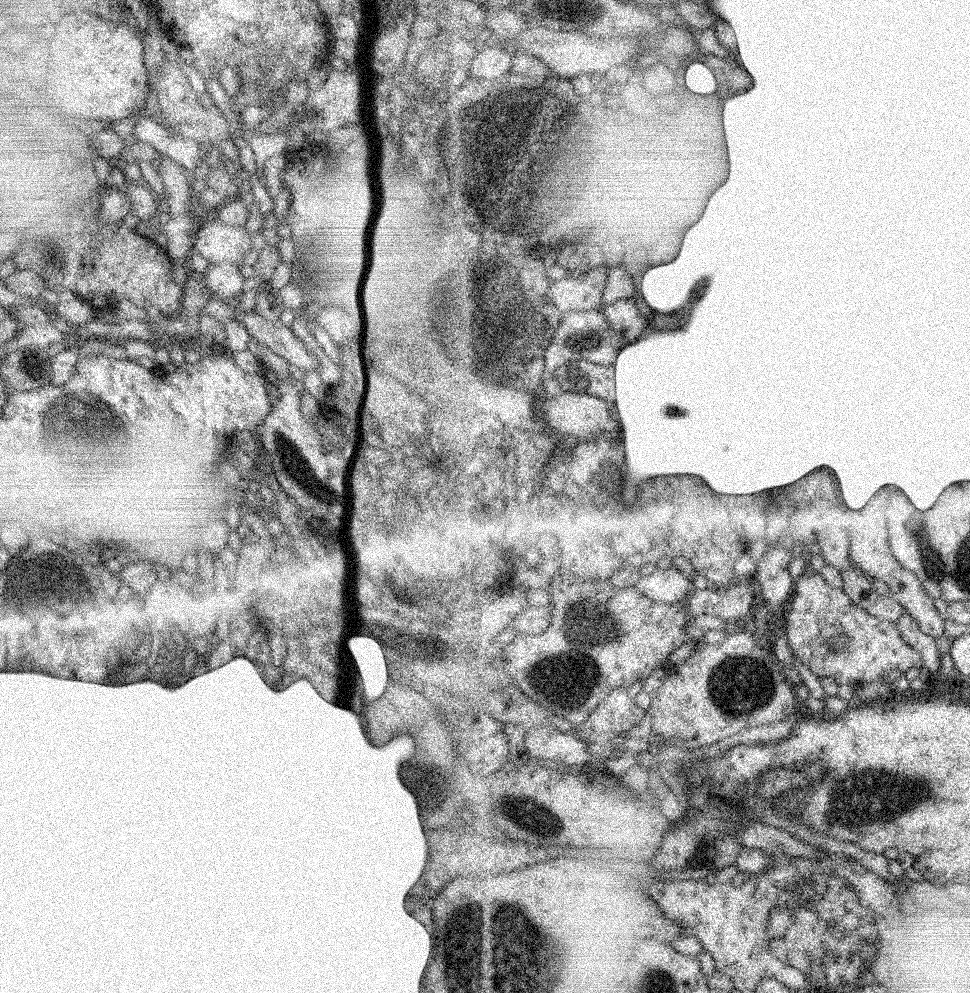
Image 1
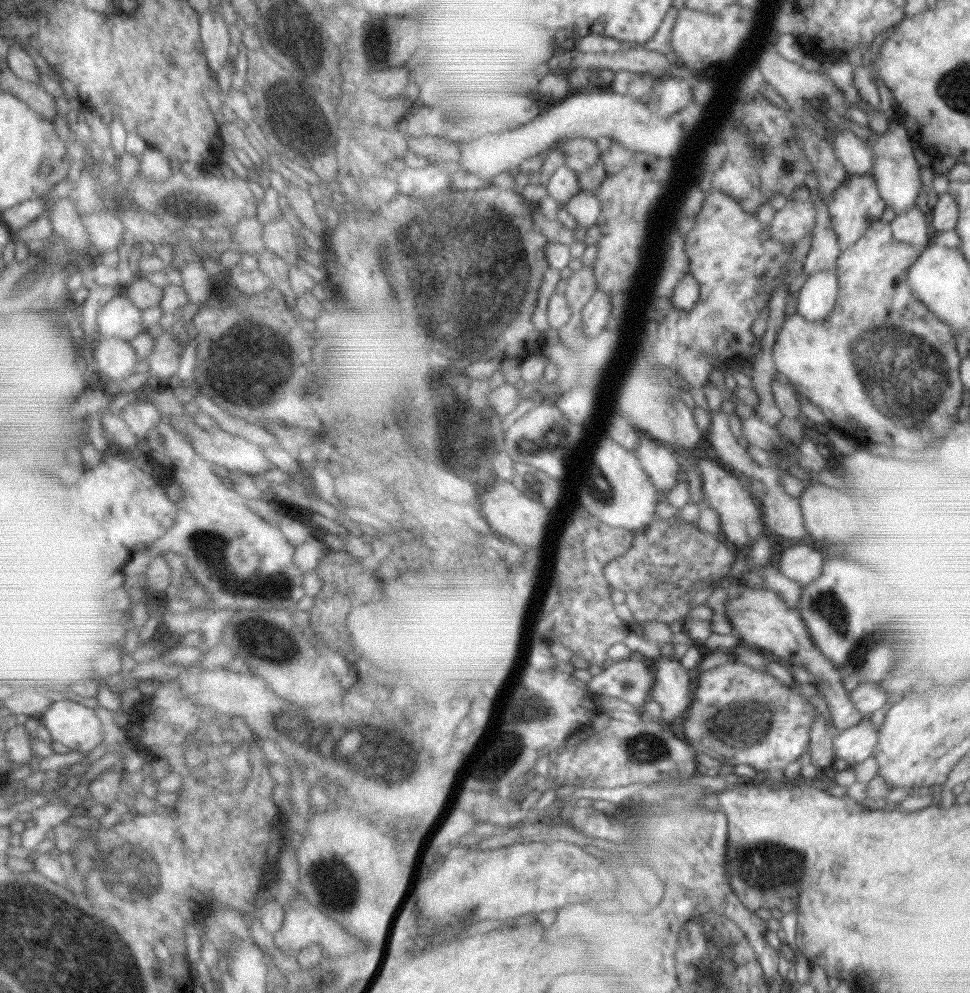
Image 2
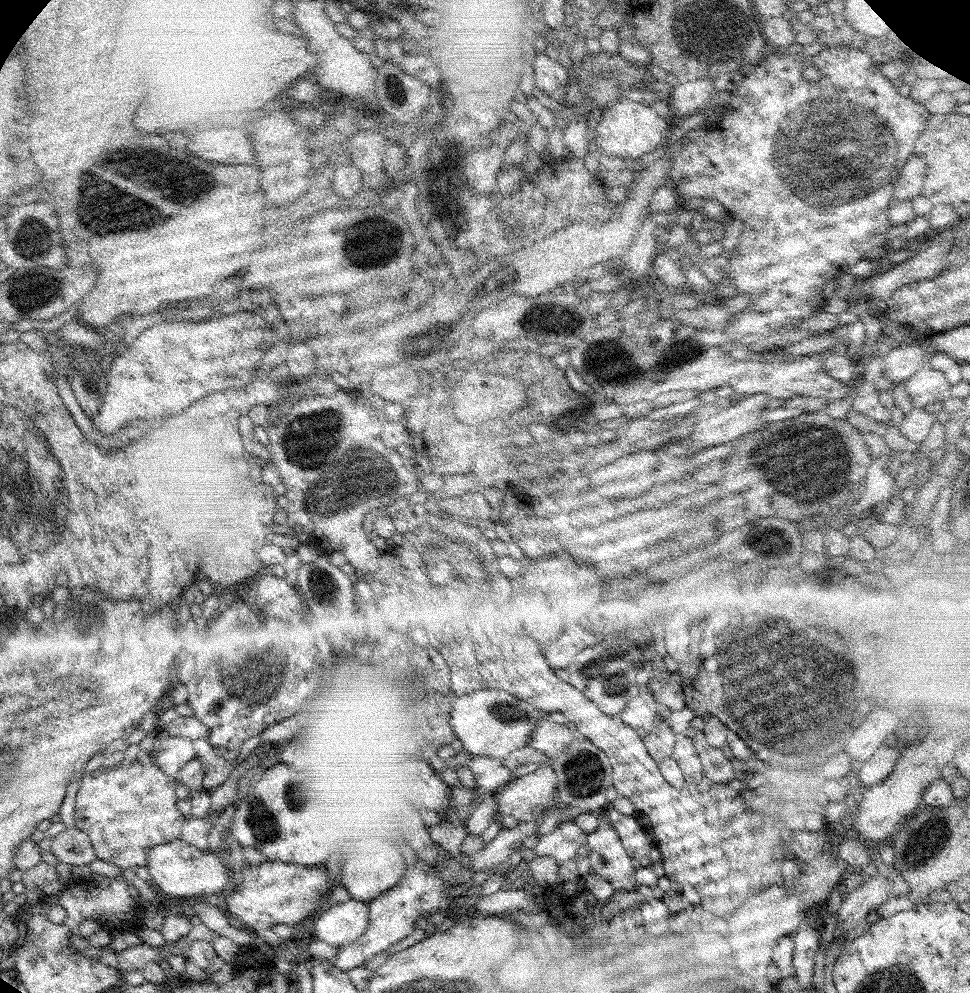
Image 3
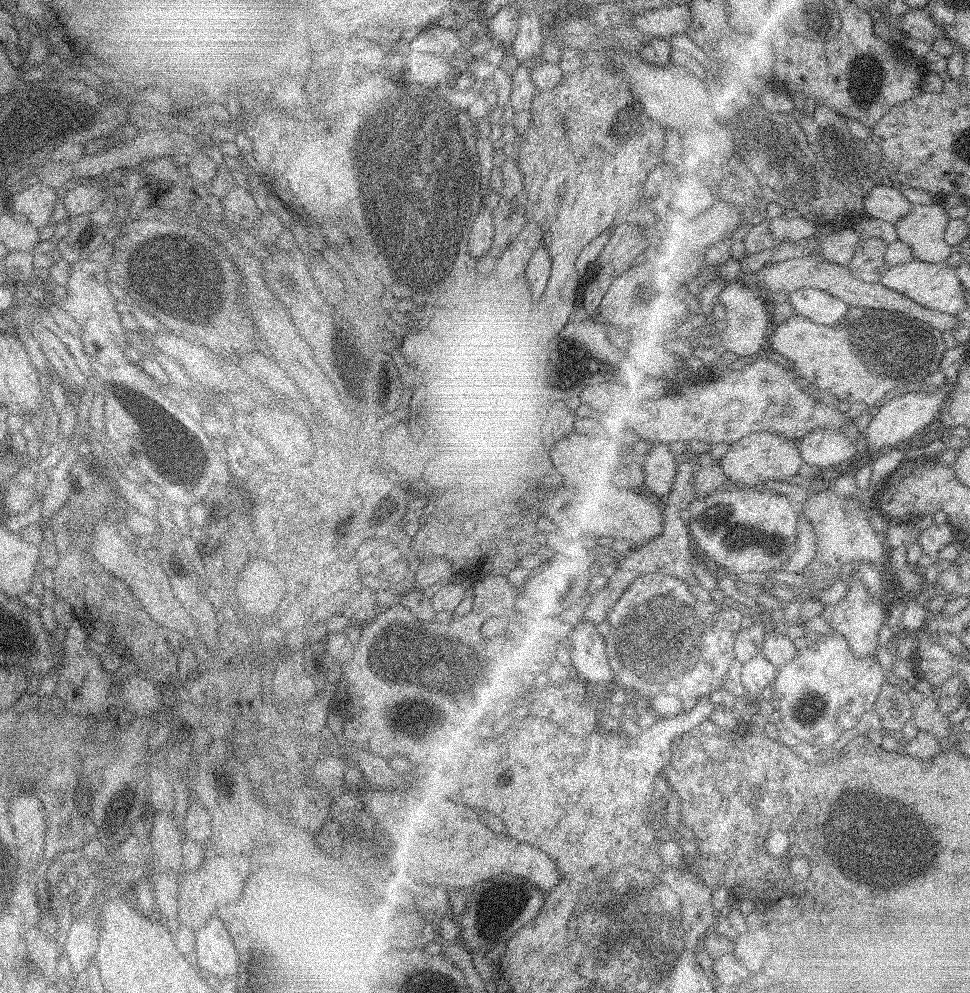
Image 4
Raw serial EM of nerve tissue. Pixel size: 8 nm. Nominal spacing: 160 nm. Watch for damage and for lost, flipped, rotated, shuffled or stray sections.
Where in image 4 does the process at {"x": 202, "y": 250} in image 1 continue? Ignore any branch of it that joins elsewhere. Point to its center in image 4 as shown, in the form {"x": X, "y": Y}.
{"x": 35, "y": 202}

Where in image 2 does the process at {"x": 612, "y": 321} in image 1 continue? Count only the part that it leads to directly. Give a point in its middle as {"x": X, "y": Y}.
{"x": 581, "y": 405}

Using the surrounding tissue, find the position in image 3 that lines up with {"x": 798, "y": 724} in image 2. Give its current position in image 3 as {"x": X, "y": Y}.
{"x": 227, "y": 711}

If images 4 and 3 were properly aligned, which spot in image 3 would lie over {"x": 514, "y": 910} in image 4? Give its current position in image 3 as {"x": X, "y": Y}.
{"x": 71, "y": 383}

